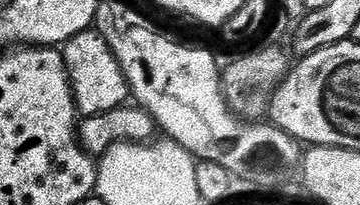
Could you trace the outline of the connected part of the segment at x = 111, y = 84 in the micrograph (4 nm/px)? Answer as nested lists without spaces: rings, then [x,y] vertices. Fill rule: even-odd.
[[[86,31],[75,35],[63,46],[65,55],[65,72],[73,88],[73,102],[81,117],[90,117],[117,109],[130,100],[129,84],[113,54],[113,46],[97,34]]]

